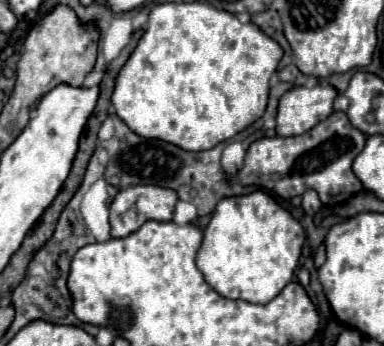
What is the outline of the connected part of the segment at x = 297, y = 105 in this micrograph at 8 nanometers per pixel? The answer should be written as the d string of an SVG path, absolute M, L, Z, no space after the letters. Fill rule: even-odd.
M321 83L313 89L307 87L293 87L289 89L281 101L277 111L277 135L291 137L301 135L313 129L313 125L321 123L333 111L333 99L337 91Z

